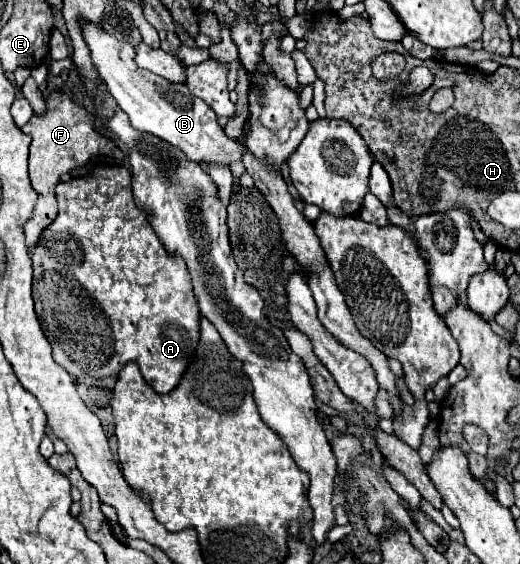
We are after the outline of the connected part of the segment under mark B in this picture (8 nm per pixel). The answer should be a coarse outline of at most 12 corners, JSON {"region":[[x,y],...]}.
{"region":[[82,32],[132,128],[190,162],[228,168],[244,144],[186,88],[134,64],[134,48]]}

